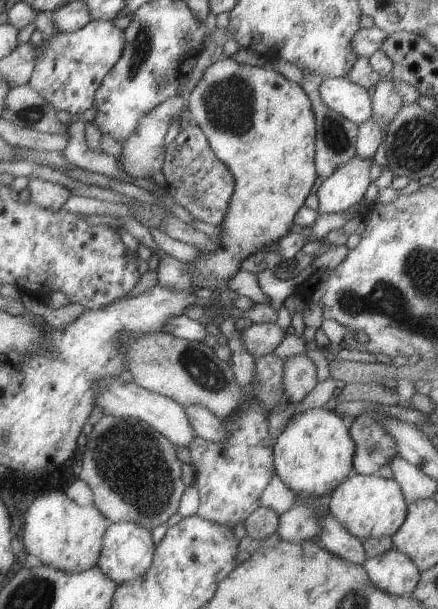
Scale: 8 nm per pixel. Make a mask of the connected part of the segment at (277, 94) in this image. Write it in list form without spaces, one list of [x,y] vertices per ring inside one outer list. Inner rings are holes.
[[[223,57],[211,65],[203,78],[188,95],[188,114],[205,135],[214,155],[231,171],[235,192],[224,223],[222,235],[215,241],[220,247],[211,254],[203,254],[195,261],[198,273],[211,275],[213,279],[229,281],[240,269],[241,262],[252,254],[278,242],[290,234],[297,211],[317,179],[314,158],[316,155],[316,120],[311,101],[305,91],[286,79],[273,67],[251,67]]]

